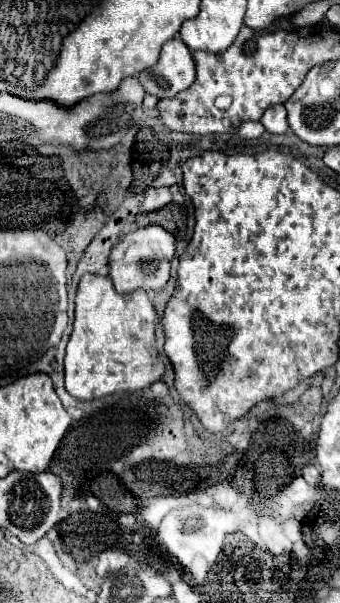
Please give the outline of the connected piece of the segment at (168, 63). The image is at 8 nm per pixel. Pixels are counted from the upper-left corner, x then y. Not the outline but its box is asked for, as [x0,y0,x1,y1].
[137,39,195,97]

